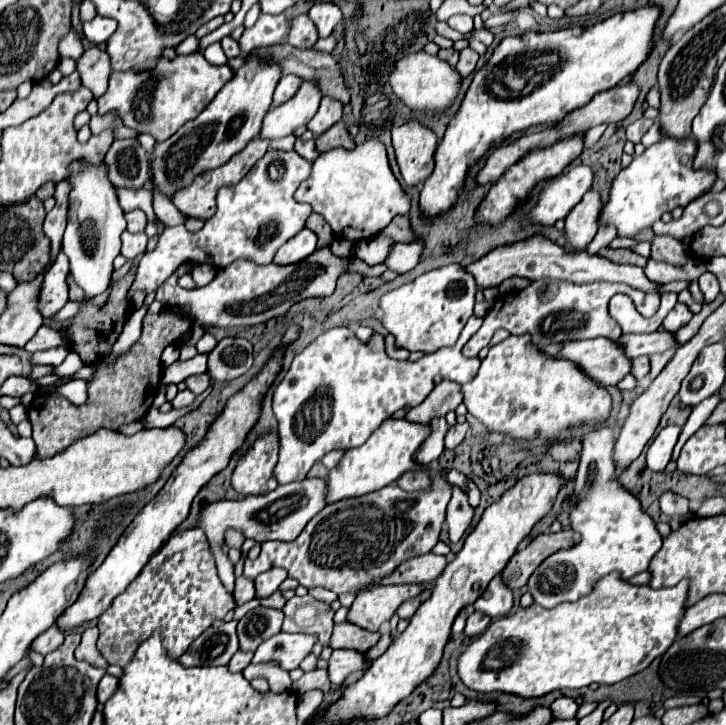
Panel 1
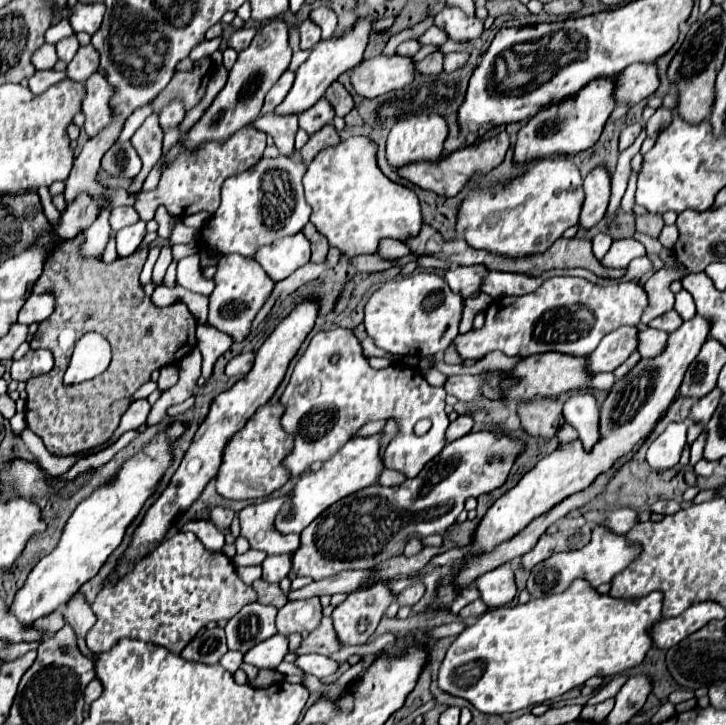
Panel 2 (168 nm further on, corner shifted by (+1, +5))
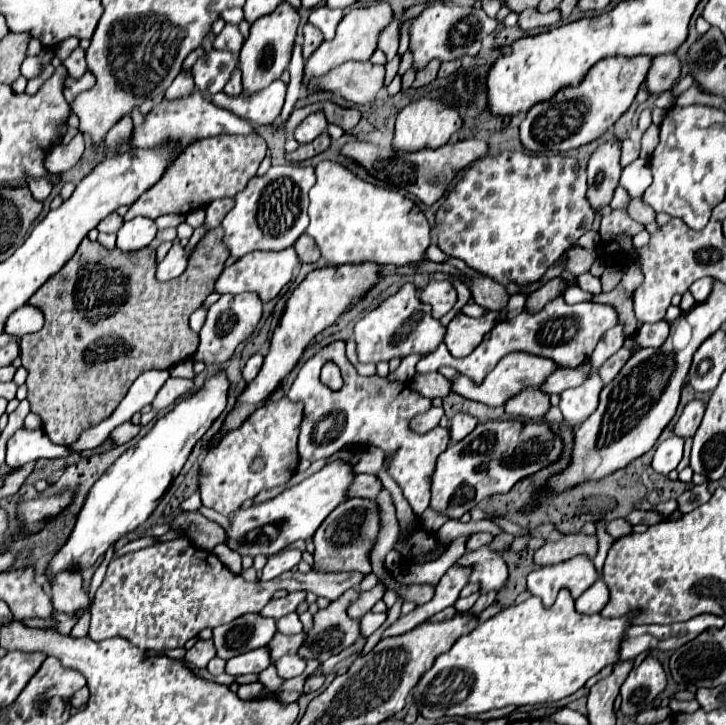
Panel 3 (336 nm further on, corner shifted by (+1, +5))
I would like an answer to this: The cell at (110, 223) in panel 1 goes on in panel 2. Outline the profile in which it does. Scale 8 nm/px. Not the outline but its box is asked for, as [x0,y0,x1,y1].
[81,209,111,257]

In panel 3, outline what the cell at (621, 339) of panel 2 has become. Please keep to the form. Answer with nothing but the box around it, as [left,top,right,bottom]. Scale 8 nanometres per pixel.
[543,361,591,393]

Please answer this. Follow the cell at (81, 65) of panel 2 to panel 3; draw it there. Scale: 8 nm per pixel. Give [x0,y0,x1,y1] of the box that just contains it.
[63,47,87,79]

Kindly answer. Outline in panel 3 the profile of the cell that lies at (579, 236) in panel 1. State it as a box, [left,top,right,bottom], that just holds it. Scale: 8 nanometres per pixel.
[587,141,621,211]

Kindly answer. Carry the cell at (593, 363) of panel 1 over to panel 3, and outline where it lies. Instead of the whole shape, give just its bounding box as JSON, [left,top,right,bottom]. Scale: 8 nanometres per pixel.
[451,353,557,407]

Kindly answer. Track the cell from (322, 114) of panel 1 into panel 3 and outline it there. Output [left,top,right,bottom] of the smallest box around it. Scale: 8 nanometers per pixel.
[295,111,327,143]

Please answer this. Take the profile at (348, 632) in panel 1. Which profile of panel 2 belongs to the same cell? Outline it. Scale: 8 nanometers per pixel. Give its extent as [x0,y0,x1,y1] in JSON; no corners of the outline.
[297,617,339,655]

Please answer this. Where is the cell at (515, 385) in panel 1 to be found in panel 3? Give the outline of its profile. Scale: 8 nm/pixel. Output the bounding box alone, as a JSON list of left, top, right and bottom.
[409,373,451,399]

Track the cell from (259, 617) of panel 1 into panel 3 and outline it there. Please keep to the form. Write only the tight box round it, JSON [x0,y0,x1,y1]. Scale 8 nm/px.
[213,613,277,659]

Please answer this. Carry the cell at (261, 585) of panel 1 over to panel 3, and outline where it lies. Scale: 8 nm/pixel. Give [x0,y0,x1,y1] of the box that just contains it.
[261,549,301,581]

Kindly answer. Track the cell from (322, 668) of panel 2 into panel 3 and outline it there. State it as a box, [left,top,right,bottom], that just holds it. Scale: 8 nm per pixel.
[275,655,307,679]

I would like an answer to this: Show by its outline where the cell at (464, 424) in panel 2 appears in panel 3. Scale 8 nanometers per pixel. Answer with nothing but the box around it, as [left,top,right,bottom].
[451,413,479,441]

